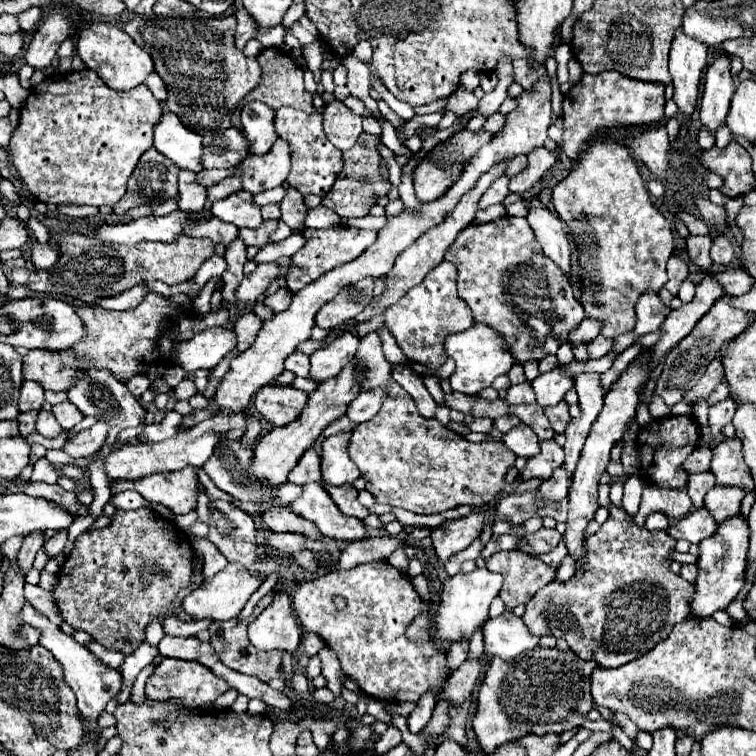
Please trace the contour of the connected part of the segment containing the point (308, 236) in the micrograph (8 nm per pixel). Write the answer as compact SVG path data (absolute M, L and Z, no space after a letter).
M337 226L327 230L305 228L303 234L307 244L291 258L291 272L285 278L287 288L291 292L299 292L305 284L317 280L317 276L329 272L331 268L355 260L357 256L361 256L361 252L365 252L377 240L377 230L361 230L361 228L349 228L349 226Z

